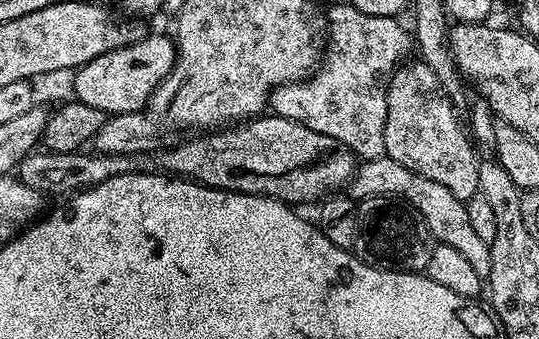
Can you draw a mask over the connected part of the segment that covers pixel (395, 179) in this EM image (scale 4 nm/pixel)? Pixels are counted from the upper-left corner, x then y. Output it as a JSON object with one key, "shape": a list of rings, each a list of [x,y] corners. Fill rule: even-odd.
{"shape":[[[385,157],[368,159],[357,164],[353,178],[348,184],[348,194],[351,199],[401,199],[410,207],[416,208],[420,217],[430,230],[430,236],[438,243],[452,245],[471,263],[472,269],[486,277],[492,268],[492,253],[490,244],[486,243],[472,229],[472,221],[468,221],[468,209],[465,202],[456,197],[449,189],[444,189],[436,181],[400,165],[400,161],[392,161]]]}

